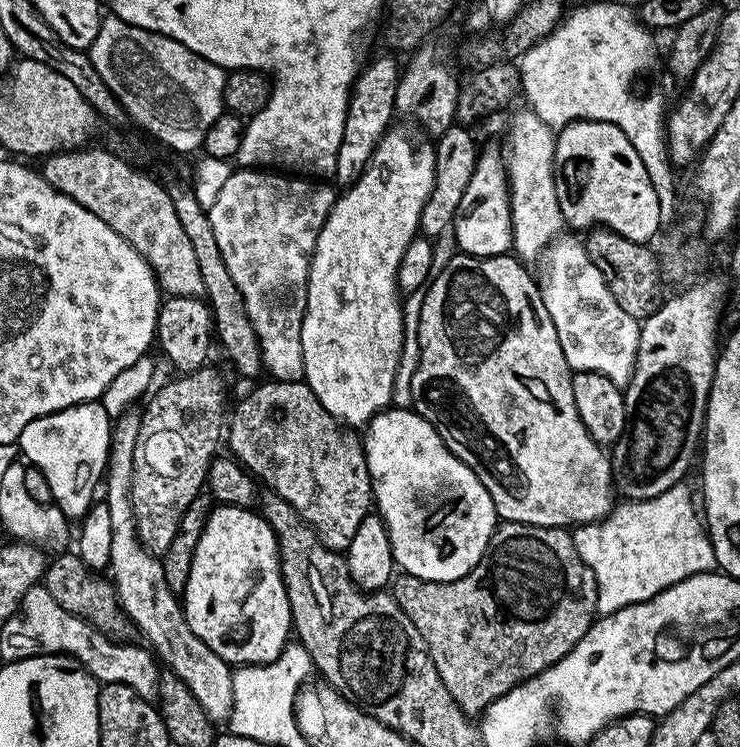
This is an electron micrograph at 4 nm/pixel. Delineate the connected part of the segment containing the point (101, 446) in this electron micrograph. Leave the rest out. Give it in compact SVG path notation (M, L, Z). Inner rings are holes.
M100 402L75 404L49 416L39 416L22 430L18 441L23 459L46 474L54 504L68 518L83 518L87 514L94 503L92 495L101 487L108 466L113 421L110 416L108 420L108 412L102 405Z

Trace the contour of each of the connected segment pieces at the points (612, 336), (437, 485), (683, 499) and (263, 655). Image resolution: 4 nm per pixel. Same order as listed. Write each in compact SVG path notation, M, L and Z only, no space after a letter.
M561 234L548 245L542 253L544 264L544 280L539 281L540 297L554 322L554 330L558 330L558 342L562 346L562 354L566 354L566 362L573 372L597 372L610 382L614 382L621 390L627 388L632 380L632 370L636 366L636 351L640 337L640 324L618 302L614 302L614 294L606 286L598 266L590 262L590 254L586 254L583 243L572 236Z
M389 407L368 421L366 431L368 431L368 433L363 433L362 443L364 445L364 457L368 463L370 478L372 479L374 508L379 516L384 519L384 525L390 534L390 546L392 547L392 557L396 559L396 568L399 569L401 573L409 576L417 576L423 580L429 580L430 582L450 582L451 580L462 578L482 558L482 554L490 542L492 533L495 532L498 527L496 507L490 498L490 494L486 490L486 486L482 486L482 482L478 482L478 478L474 474L474 470L470 470L470 466L466 466L462 463L462 461L444 445L442 438L434 430L434 426L430 426L430 422L426 422L426 418L419 416L412 408Z
M688 482L670 486L670 490L662 490L662 494L654 498L617 503L603 520L573 527L571 533L582 562L586 562L596 579L596 610L600 616L609 616L631 604L646 602L694 574L711 572L717 567L712 540L698 511L697 501L696 504L692 501L692 488Z
M225 504L213 507L194 550L194 566L190 566L190 578L182 593L182 603L190 630L194 630L194 634L198 634L198 638L202 638L202 642L206 642L206 646L210 646L210 650L214 650L214 654L229 666L269 664L280 657L294 632L292 611L280 573L276 535L259 511Z

